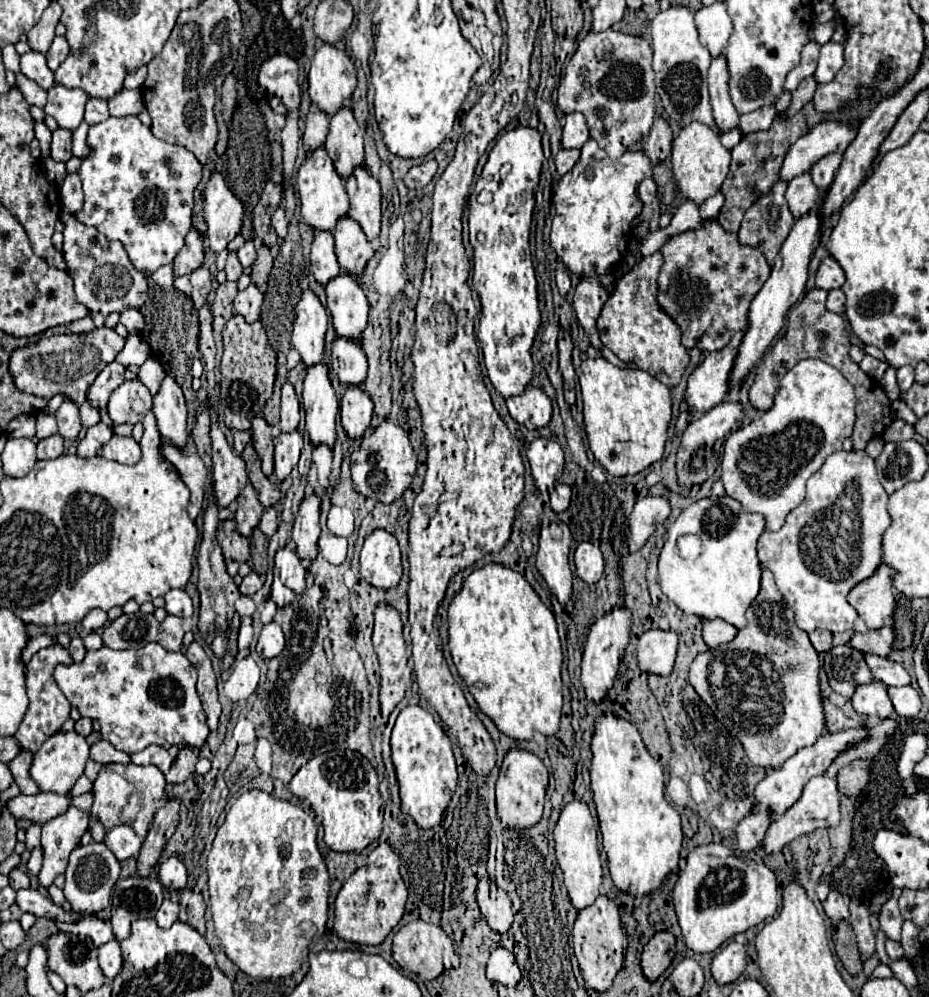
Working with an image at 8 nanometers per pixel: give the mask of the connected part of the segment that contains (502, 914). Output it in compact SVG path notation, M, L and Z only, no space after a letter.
M491 879L487 881L479 881L479 889L477 889L477 903L479 909L483 913L483 917L487 919L489 927L497 933L505 933L509 931L511 923L513 923L513 913L511 913L511 899L509 895L499 889Z

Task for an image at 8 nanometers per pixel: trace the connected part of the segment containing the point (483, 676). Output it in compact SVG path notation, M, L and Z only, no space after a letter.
M485 565L483 569L475 569L463 583L463 589L455 595L451 607L449 607L449 649L451 649L451 657L453 657L453 663L461 675L461 679L465 681L469 693L475 697L479 709L497 725L497 729L511 737L511 739L517 739L517 741L529 741L533 739L535 733L543 733L545 737L549 735L555 735L559 731L559 719L561 719L561 705L563 705L563 699L561 699L561 691L563 691L563 681L561 681L561 665L563 665L563 653L561 653L561 641L559 641L559 635L557 635L557 624L553 613L550 609L547 609L543 605L543 601L539 599L539 595L533 591L533 587L527 583L527 579L517 573L517 571L511 571L509 567L505 565Z

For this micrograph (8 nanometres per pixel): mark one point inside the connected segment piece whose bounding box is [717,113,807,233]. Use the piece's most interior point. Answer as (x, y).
(756, 161)

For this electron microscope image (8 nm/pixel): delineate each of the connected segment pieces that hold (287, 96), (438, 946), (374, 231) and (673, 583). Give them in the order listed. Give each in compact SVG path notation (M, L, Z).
M275 55L267 59L259 69L259 85L267 89L269 95L281 99L287 107L287 113L301 107L301 89L299 89L299 65L289 55Z
M411 921L395 933L395 937L393 937L393 959L397 961L397 965L403 971L415 973L421 981L431 981L431 979L439 977L447 967L459 965L453 943L445 935L445 931L441 927L425 923L425 921Z
M365 167L355 169L347 179L347 195L351 201L349 217L357 221L369 241L379 237L381 229L381 187Z
M707 497L691 503L665 533L667 539L659 555L661 591L685 613L723 619L737 629L745 627L745 611L759 593L757 539L763 531L763 517L743 513L739 501L731 497Z

